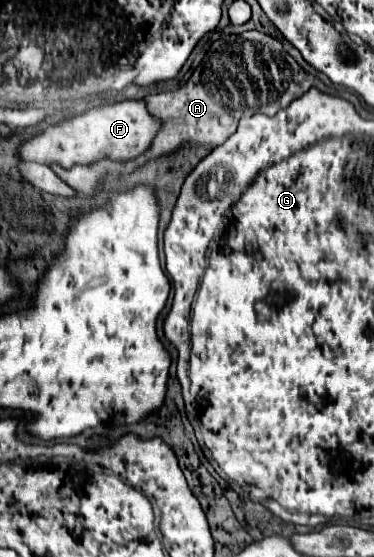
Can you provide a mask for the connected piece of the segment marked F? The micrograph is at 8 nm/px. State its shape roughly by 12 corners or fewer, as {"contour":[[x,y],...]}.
{"contour":[[145,100],[91,108],[27,140],[45,166],[135,160],[161,120]]}

